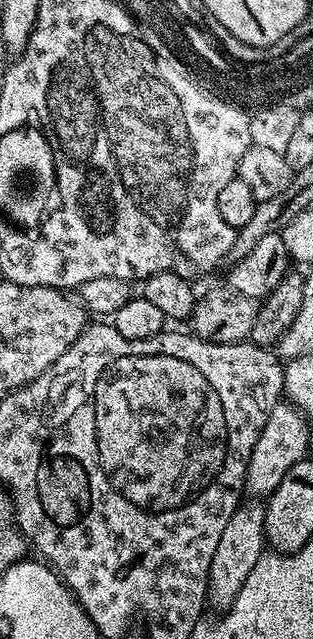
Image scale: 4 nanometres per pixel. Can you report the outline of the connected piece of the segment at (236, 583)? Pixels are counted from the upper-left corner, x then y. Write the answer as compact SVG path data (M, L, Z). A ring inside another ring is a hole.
M259 502L242 503L234 512L229 523L217 542L216 553L210 567L209 582L207 583L208 605L217 612L228 611L237 594L245 584L246 578L253 572L253 567L260 561L266 551L264 538L266 507Z

